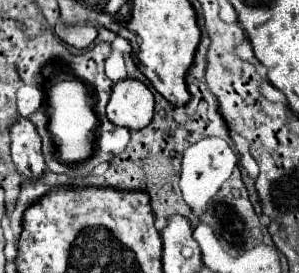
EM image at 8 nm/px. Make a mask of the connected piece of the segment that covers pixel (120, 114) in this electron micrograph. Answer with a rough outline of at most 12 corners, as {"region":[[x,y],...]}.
{"region":[[141,81],[113,85],[107,117],[137,131],[151,123],[153,93]]}

